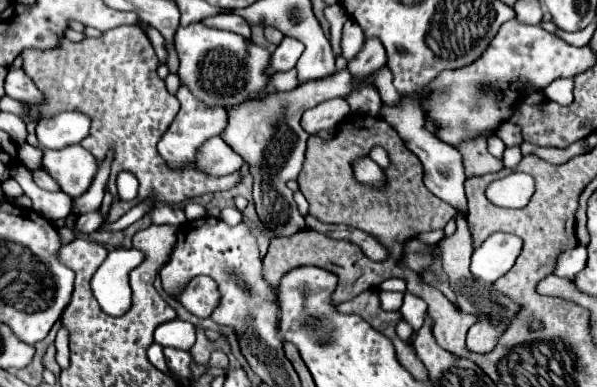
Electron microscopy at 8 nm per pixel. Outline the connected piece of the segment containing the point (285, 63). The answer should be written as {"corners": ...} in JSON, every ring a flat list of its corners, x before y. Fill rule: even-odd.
{"corners":[[283,37,283,41,275,47,271,67,275,71,289,71,297,65,299,57,303,53,303,43,293,37]]}

